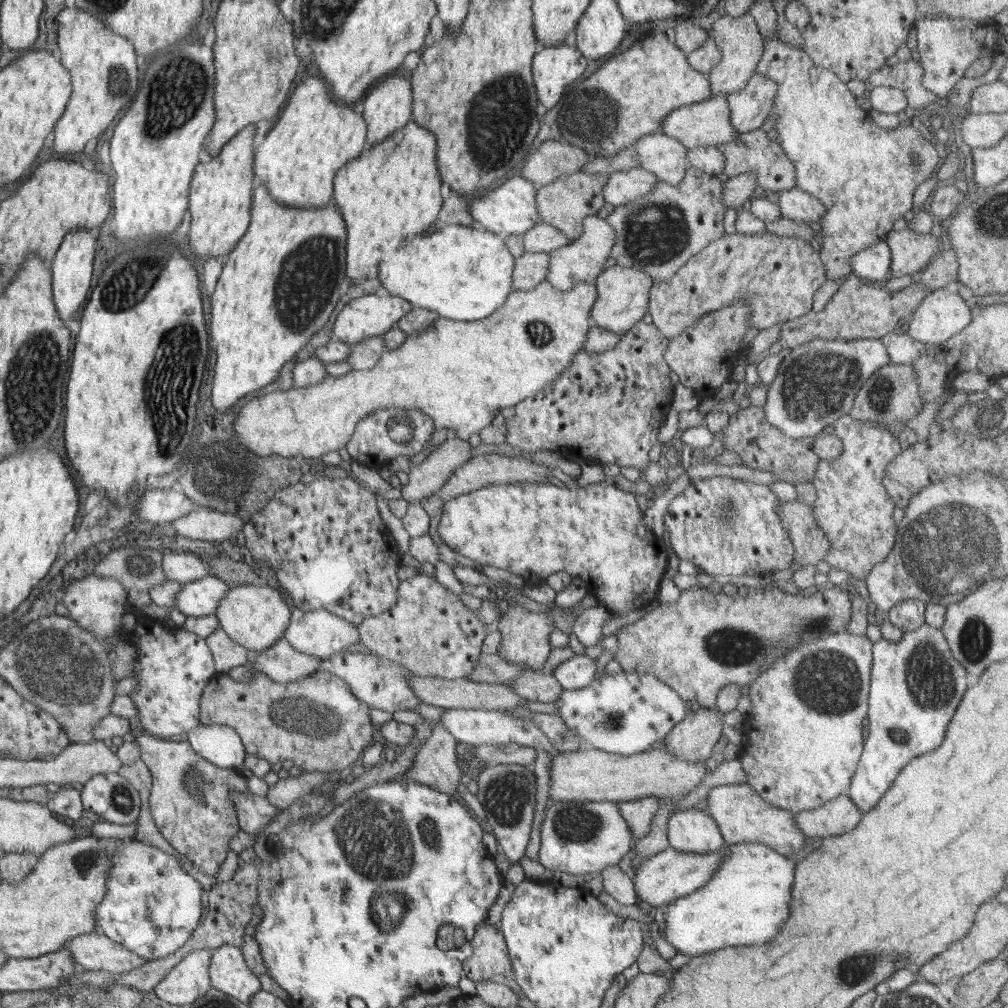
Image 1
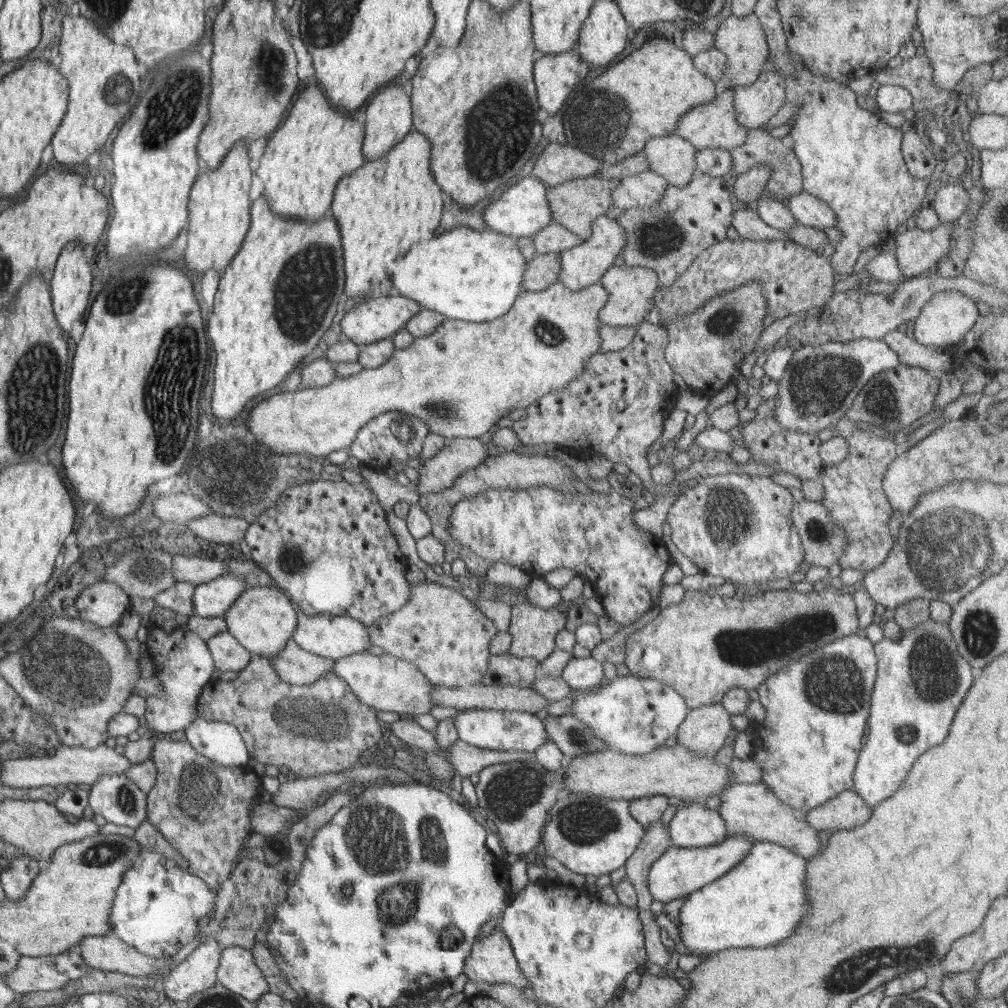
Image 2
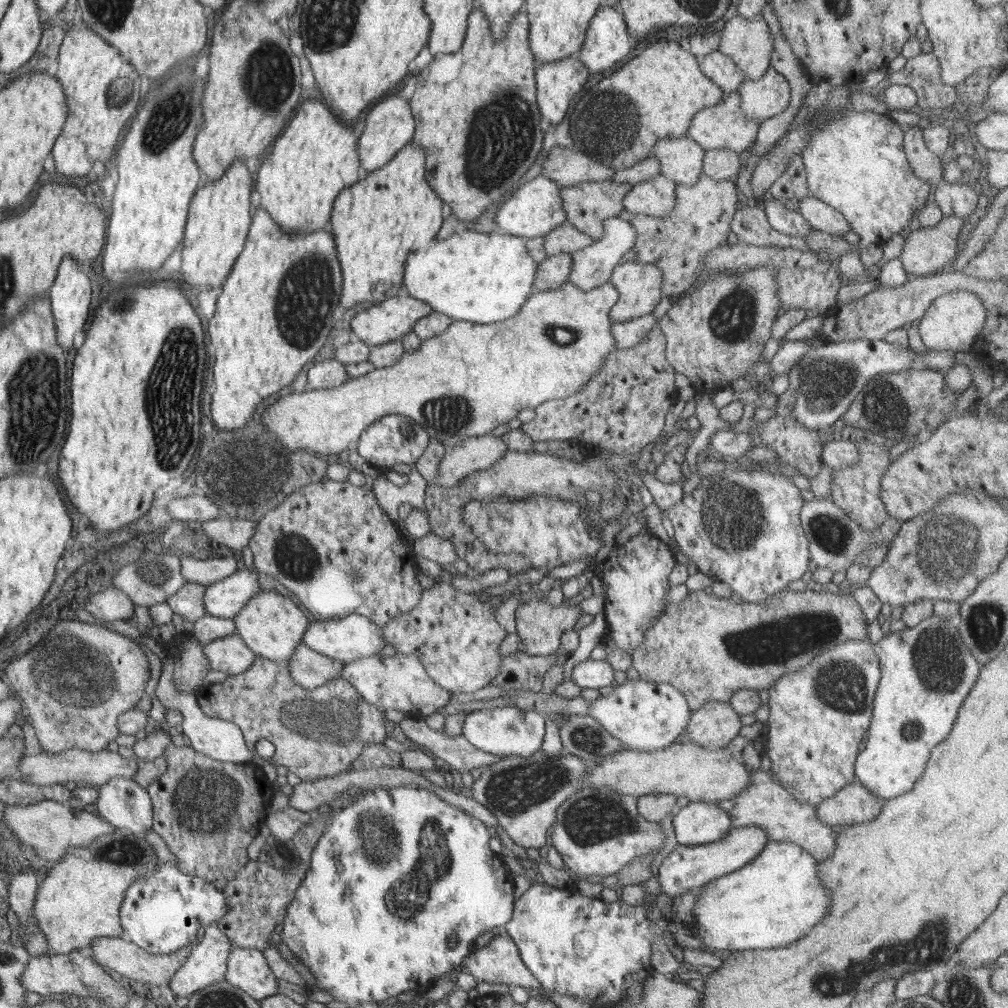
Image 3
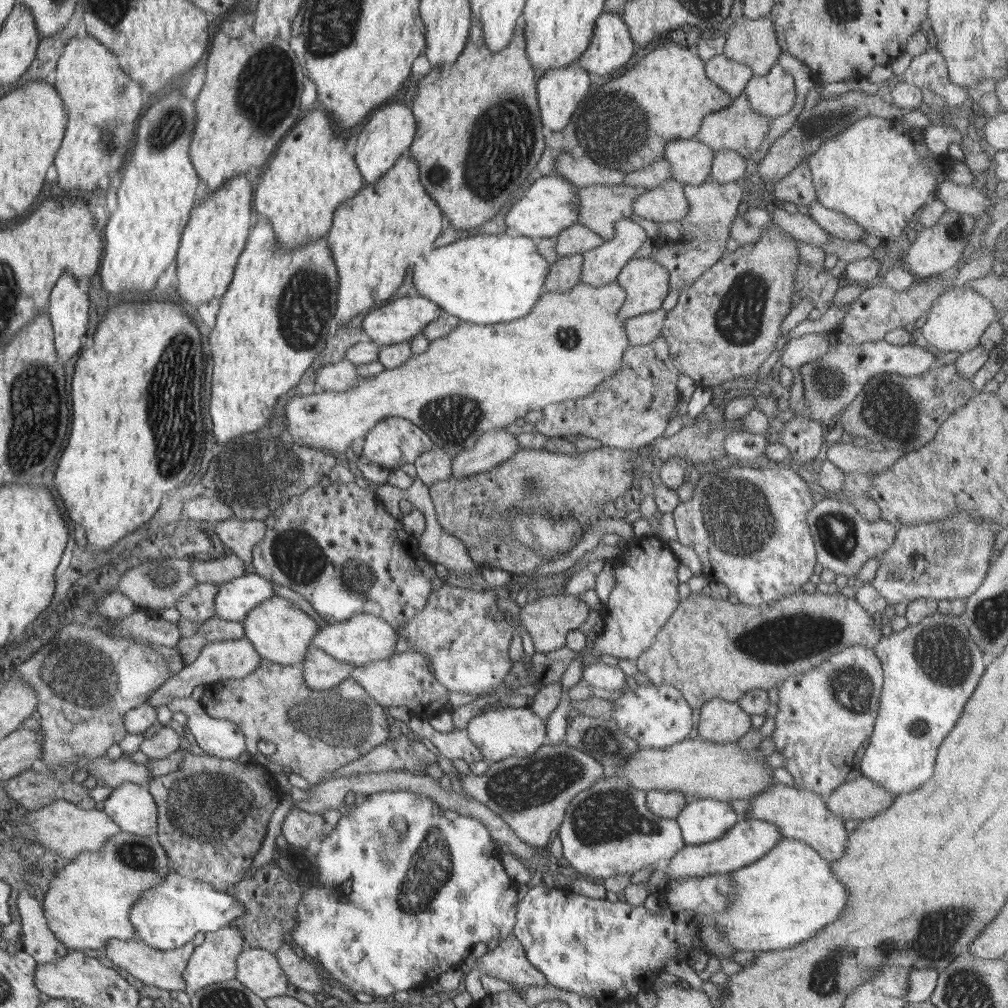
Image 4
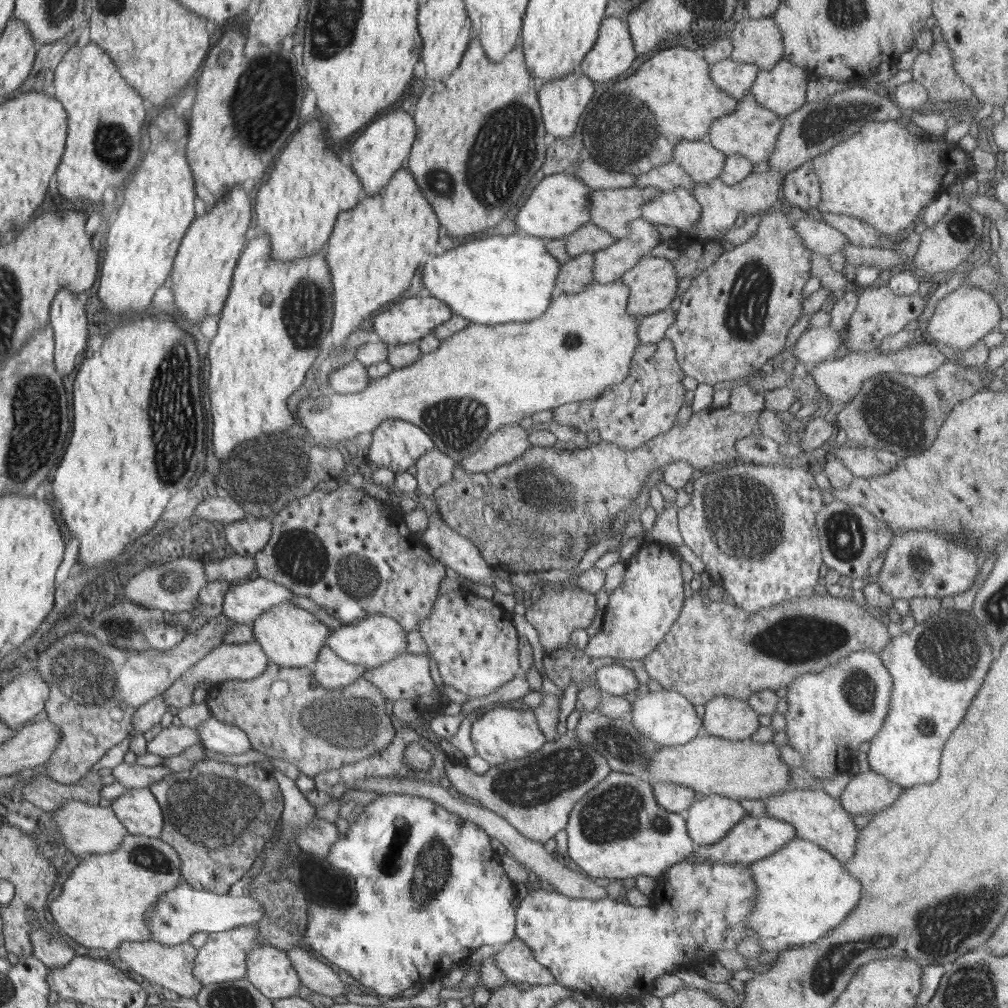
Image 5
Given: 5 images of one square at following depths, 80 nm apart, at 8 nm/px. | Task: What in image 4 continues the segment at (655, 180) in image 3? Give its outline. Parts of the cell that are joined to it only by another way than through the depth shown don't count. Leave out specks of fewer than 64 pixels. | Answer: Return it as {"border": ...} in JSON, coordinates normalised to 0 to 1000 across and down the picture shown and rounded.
{"border":[[[665,177],[659,183],[642,187],[629,200],[630,211],[649,221],[667,221],[679,217],[685,201],[679,192],[680,184]]]}

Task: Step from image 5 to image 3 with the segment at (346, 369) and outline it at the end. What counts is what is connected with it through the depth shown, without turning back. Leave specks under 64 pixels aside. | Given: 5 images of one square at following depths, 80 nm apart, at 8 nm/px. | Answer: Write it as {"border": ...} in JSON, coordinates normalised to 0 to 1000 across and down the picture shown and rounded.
{"border":[[[330,355],[312,361],[306,367],[305,374],[304,387],[306,388],[335,385],[346,376],[345,369],[343,369],[343,361],[339,361],[339,359],[335,359]]]}

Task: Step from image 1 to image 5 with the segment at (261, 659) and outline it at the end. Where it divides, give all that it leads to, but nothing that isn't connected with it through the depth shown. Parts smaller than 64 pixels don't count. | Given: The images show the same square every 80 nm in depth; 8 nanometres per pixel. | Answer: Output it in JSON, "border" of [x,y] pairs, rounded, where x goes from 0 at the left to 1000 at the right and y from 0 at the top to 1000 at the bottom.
{"border":[[[327,642],[318,644],[317,654],[309,662],[313,678],[323,682],[340,685],[346,679],[360,676],[364,661],[347,659],[339,655]]]}

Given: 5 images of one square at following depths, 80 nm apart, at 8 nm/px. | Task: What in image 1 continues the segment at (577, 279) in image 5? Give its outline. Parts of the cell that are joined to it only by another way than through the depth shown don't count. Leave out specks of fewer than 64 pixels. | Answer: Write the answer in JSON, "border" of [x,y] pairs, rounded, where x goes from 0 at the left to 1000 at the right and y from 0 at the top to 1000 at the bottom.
{"border":[[[520,250],[516,256],[510,258],[508,286],[524,289],[540,281],[543,278],[544,259],[544,251]]]}

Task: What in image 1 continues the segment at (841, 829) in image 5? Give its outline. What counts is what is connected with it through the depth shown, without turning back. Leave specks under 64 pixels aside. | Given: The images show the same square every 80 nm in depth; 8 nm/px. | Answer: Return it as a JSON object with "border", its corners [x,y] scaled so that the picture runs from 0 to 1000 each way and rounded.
{"border":[[[742,778],[715,779],[706,781],[701,790],[702,805],[716,824],[716,831],[722,838],[752,836],[766,841],[774,848],[786,848],[798,842],[802,835],[796,822],[789,816],[789,807],[761,797]]]}

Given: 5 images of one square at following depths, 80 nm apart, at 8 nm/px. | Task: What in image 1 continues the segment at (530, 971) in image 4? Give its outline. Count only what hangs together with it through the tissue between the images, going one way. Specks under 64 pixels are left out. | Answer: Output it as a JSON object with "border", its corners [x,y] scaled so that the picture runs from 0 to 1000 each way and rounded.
{"border":[[[475,917],[466,938],[468,948],[460,954],[460,964],[466,972],[476,974],[509,968],[503,937],[492,917]]]}

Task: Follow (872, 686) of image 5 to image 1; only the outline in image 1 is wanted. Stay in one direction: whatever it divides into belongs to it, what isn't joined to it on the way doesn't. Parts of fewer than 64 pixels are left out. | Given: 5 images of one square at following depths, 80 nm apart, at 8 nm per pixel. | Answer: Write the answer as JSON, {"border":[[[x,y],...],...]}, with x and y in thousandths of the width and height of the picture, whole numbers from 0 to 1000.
{"border":[[[831,627],[822,629],[815,635],[809,635],[804,639],[793,639],[789,641],[778,653],[770,654],[764,660],[762,665],[754,668],[751,674],[748,674],[744,679],[744,696],[746,706],[739,711],[735,724],[738,730],[742,732],[742,736],[738,737],[738,742],[733,745],[736,756],[736,764],[740,768],[740,777],[752,786],[753,791],[761,797],[769,801],[793,807],[802,805],[816,798],[822,794],[841,788],[845,770],[848,768],[851,756],[856,746],[857,730],[855,729],[855,716],[860,711],[861,707],[861,692],[864,676],[864,663],[866,654],[866,637],[859,630],[850,630],[841,627]]]}

